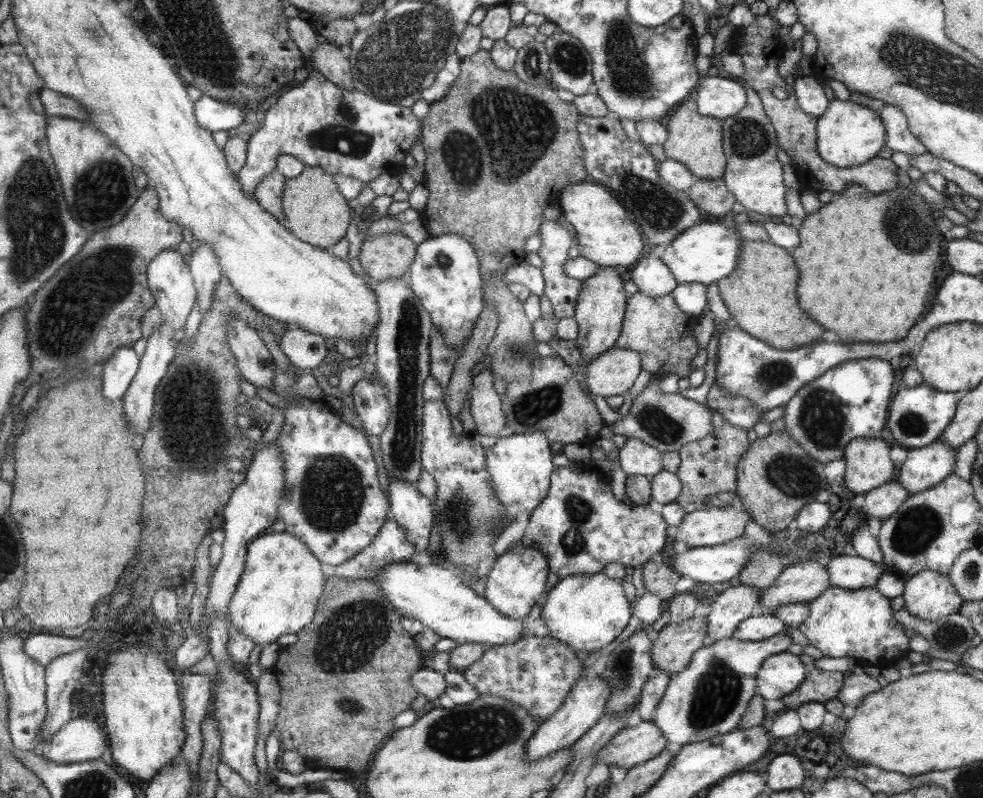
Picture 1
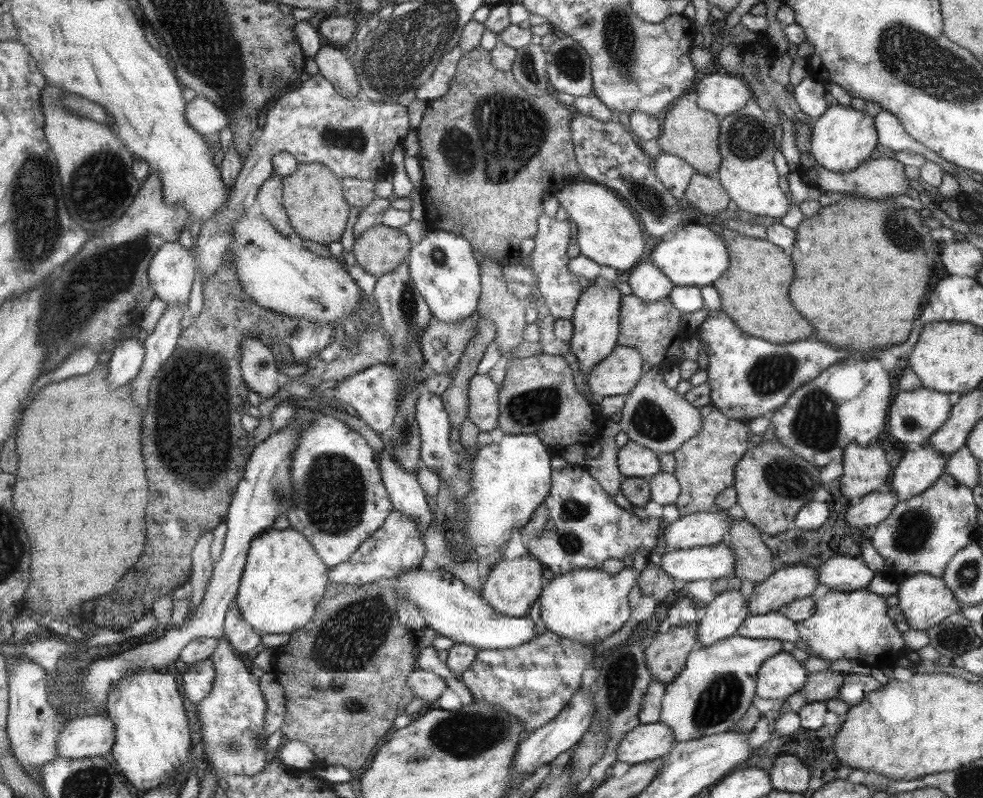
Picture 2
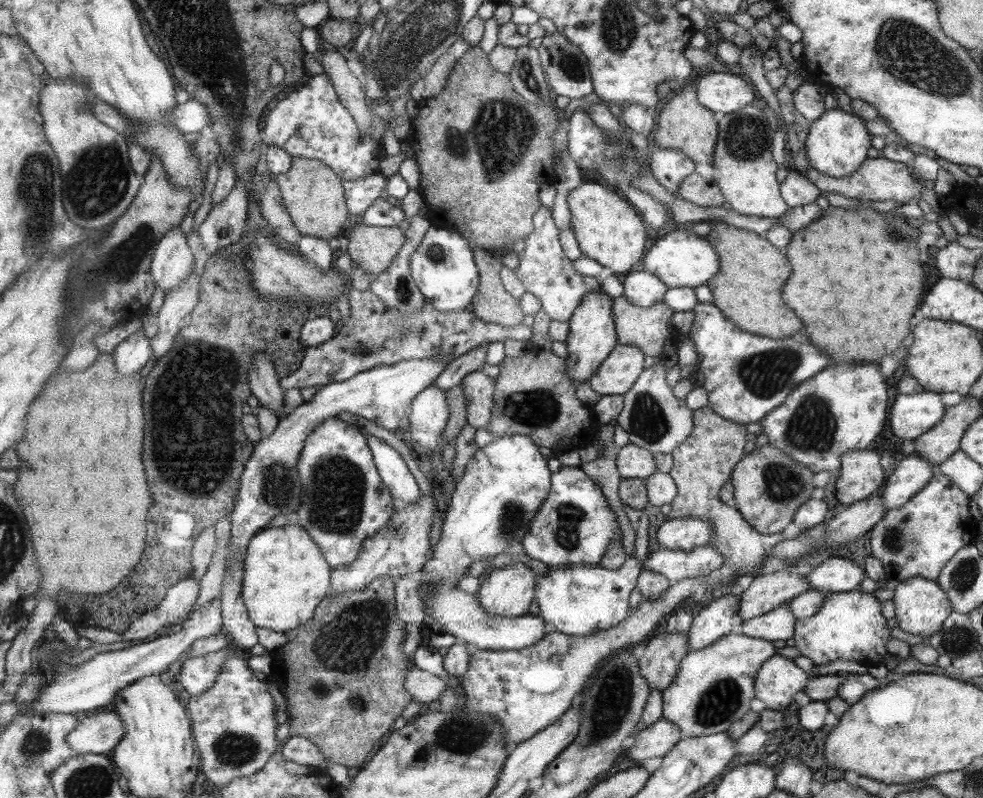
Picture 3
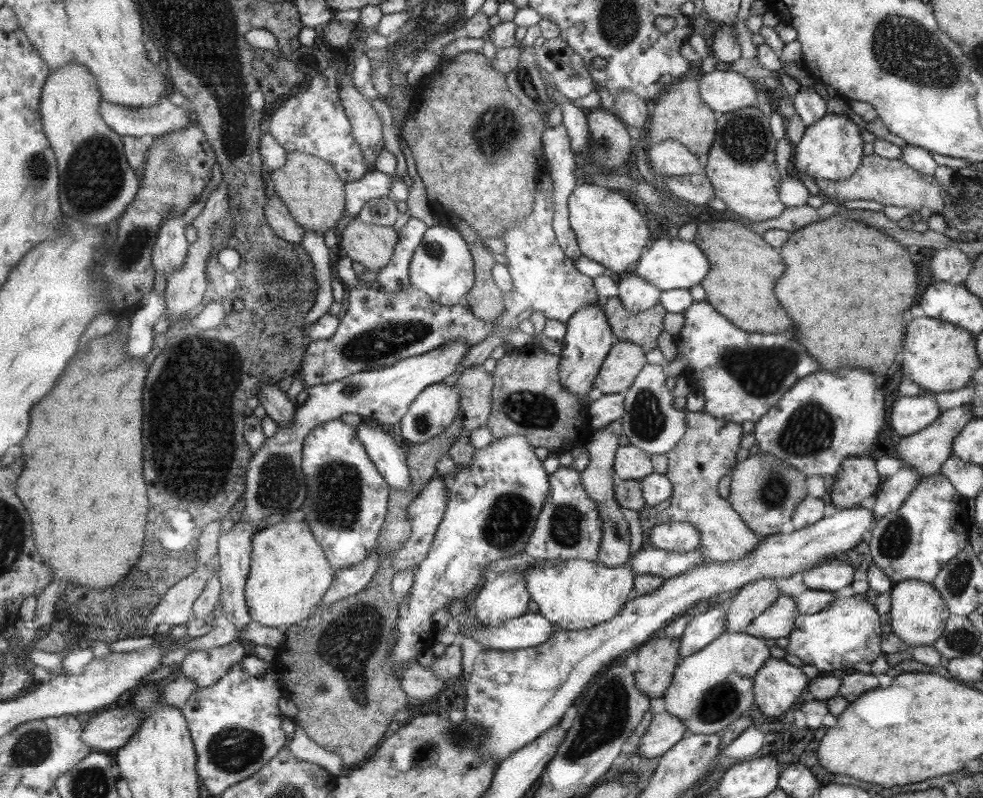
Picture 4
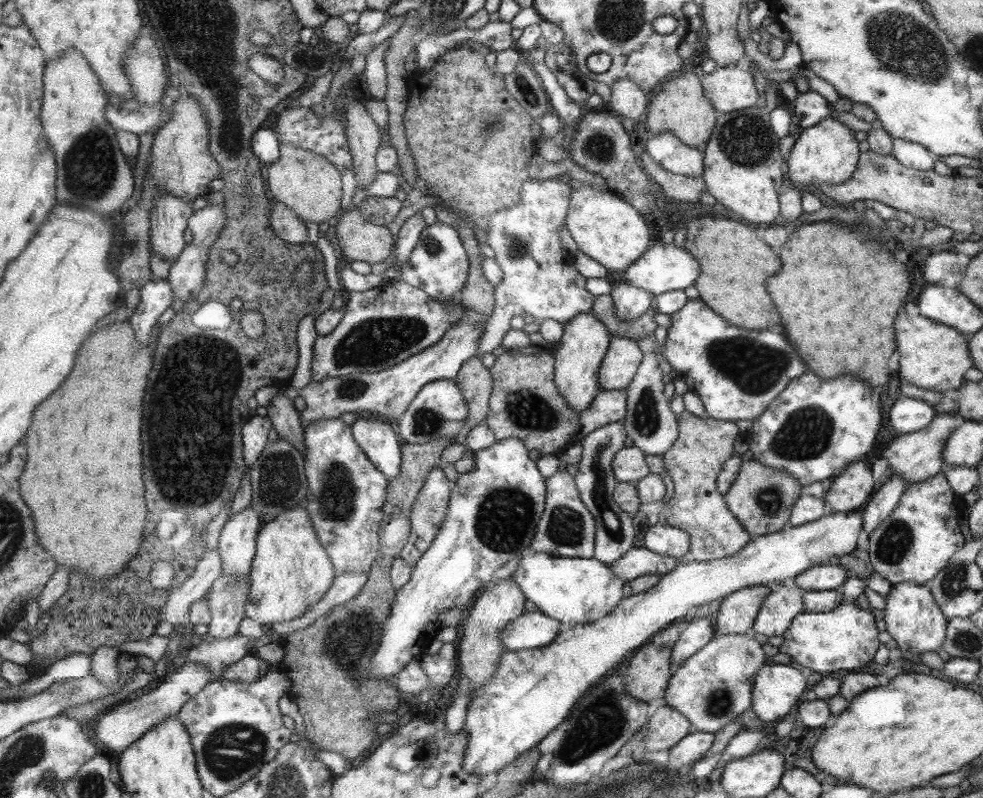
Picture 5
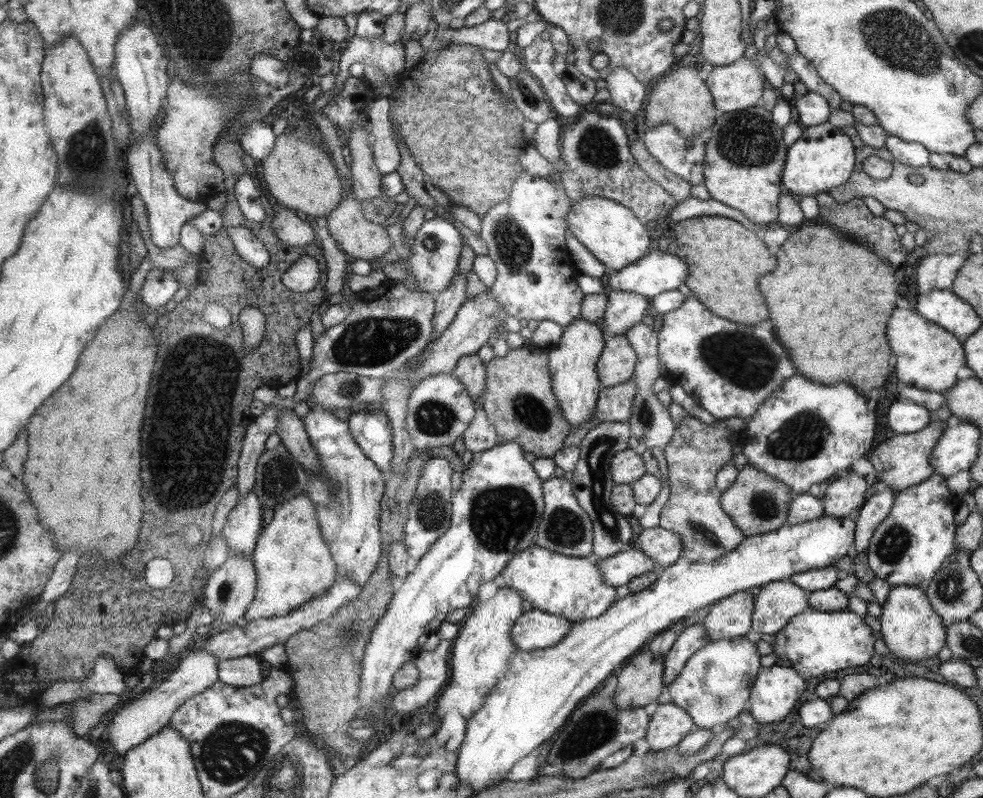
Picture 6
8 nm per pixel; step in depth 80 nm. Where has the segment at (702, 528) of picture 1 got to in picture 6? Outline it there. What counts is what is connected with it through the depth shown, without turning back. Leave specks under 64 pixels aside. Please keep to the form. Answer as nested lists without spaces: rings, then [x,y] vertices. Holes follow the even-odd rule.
[[[659,526],[641,531],[634,547],[652,560],[660,570],[681,558],[680,538]]]

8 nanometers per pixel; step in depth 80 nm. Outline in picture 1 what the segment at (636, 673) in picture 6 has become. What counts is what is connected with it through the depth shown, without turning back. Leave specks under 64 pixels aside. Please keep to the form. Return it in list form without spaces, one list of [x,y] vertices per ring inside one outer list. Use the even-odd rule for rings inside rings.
[[[705,616],[665,625],[651,638],[651,664],[670,677],[681,673],[690,664],[692,654],[707,643],[706,628]]]

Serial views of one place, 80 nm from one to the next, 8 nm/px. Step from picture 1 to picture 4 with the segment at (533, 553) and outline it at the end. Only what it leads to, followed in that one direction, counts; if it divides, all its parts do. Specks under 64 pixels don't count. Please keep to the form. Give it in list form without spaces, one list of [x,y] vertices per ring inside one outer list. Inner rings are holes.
[[[492,572],[473,600],[471,617],[486,628],[496,628],[509,618],[527,612],[530,596],[524,574]]]

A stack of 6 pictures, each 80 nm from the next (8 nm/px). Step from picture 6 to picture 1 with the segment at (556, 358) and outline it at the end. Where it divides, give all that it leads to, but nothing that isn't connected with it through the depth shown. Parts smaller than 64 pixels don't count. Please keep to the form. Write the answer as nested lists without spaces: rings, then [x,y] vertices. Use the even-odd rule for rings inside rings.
[[[608,267],[602,270],[598,269],[580,286],[580,294],[577,297],[575,313],[572,317],[578,328],[575,344],[585,362],[599,357],[601,353],[615,346],[616,338],[620,336],[620,330],[623,328],[628,298],[623,292],[623,285],[617,273]]]

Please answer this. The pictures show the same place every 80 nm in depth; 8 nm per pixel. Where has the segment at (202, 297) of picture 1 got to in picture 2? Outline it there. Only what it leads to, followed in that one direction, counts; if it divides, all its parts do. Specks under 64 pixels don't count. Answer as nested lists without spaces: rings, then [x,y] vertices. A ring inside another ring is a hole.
[[[319,73],[310,76],[307,80],[301,81],[299,88],[283,93],[281,97],[275,101],[273,106],[268,108],[265,114],[265,121],[263,129],[257,131],[254,142],[253,152],[246,156],[243,160],[240,171],[234,183],[231,185],[229,196],[224,201],[222,207],[213,213],[199,229],[199,234],[196,241],[196,265],[199,274],[201,274],[201,282],[205,277],[214,275],[214,270],[221,264],[226,248],[234,241],[234,232],[230,224],[238,216],[242,210],[247,210],[251,206],[256,194],[259,192],[260,184],[267,181],[273,174],[272,172],[272,156],[276,152],[288,152],[293,155],[298,163],[318,162],[323,166],[328,167],[330,171],[338,179],[342,178],[357,178],[375,180],[380,175],[385,175],[391,172],[391,149],[395,145],[401,146],[401,142],[409,129],[407,111],[405,106],[397,103],[383,103],[369,102],[368,99],[362,95],[352,96],[352,98],[345,98],[343,95],[337,94],[332,83]]]

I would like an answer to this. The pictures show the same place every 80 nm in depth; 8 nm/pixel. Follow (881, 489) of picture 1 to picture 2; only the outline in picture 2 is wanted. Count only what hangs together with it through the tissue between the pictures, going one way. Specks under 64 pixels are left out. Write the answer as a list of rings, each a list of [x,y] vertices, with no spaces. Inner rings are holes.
[[[873,491],[860,498],[858,504],[845,509],[842,522],[847,527],[842,529],[849,531],[861,531],[869,526],[877,527],[882,520],[888,517],[889,512],[895,506],[896,498],[890,491]]]

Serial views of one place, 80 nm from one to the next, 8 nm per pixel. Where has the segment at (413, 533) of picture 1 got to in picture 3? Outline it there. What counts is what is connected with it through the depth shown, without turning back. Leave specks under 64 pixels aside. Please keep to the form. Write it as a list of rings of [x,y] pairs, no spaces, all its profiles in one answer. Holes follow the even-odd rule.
[[[366,433],[365,438],[368,438],[375,466],[380,471],[384,485],[388,487],[395,504],[401,507],[417,502],[421,493],[397,450],[369,433]]]

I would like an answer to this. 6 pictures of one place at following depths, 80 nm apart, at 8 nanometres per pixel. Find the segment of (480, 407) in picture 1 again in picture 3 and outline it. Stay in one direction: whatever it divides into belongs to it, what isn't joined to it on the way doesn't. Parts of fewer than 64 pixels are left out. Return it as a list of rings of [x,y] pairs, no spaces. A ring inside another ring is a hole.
[[[481,370],[466,374],[460,382],[465,398],[465,421],[473,429],[487,428],[491,422],[495,382]]]

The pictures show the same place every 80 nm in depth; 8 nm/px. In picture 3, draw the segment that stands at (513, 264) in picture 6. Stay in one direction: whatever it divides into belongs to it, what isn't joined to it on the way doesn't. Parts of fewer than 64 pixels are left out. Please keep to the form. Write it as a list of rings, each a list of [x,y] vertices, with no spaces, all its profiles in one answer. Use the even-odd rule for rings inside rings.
[[[545,206],[537,209],[532,216],[532,225],[532,232],[522,238],[525,242],[523,250],[516,254],[518,266],[514,268],[515,276],[522,282],[524,292],[539,300],[540,309],[550,320],[568,322],[580,302],[590,292],[598,290],[600,284],[595,277],[583,276],[576,271],[560,245],[550,210]],[[487,344],[479,345],[455,357],[446,365],[444,372],[434,381],[433,385],[447,392],[460,384],[466,374],[480,370],[485,363],[487,347]]]

